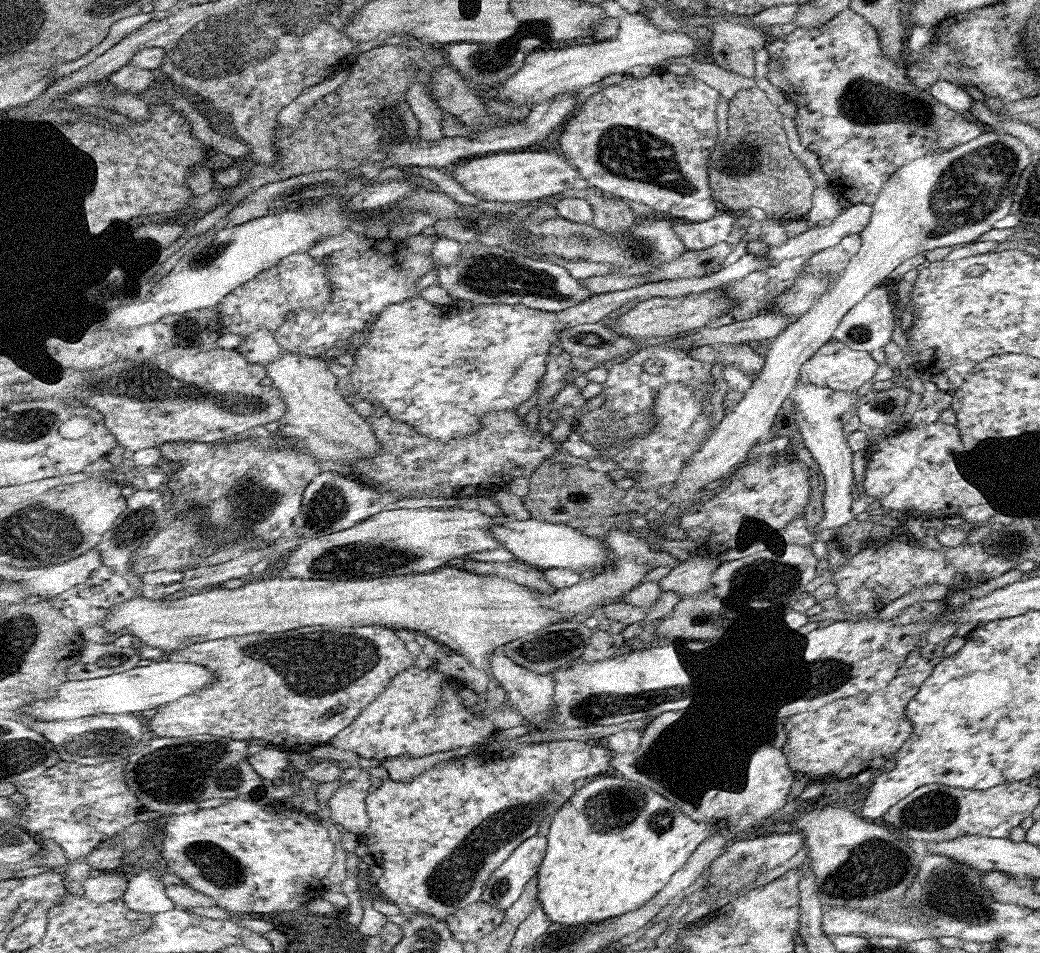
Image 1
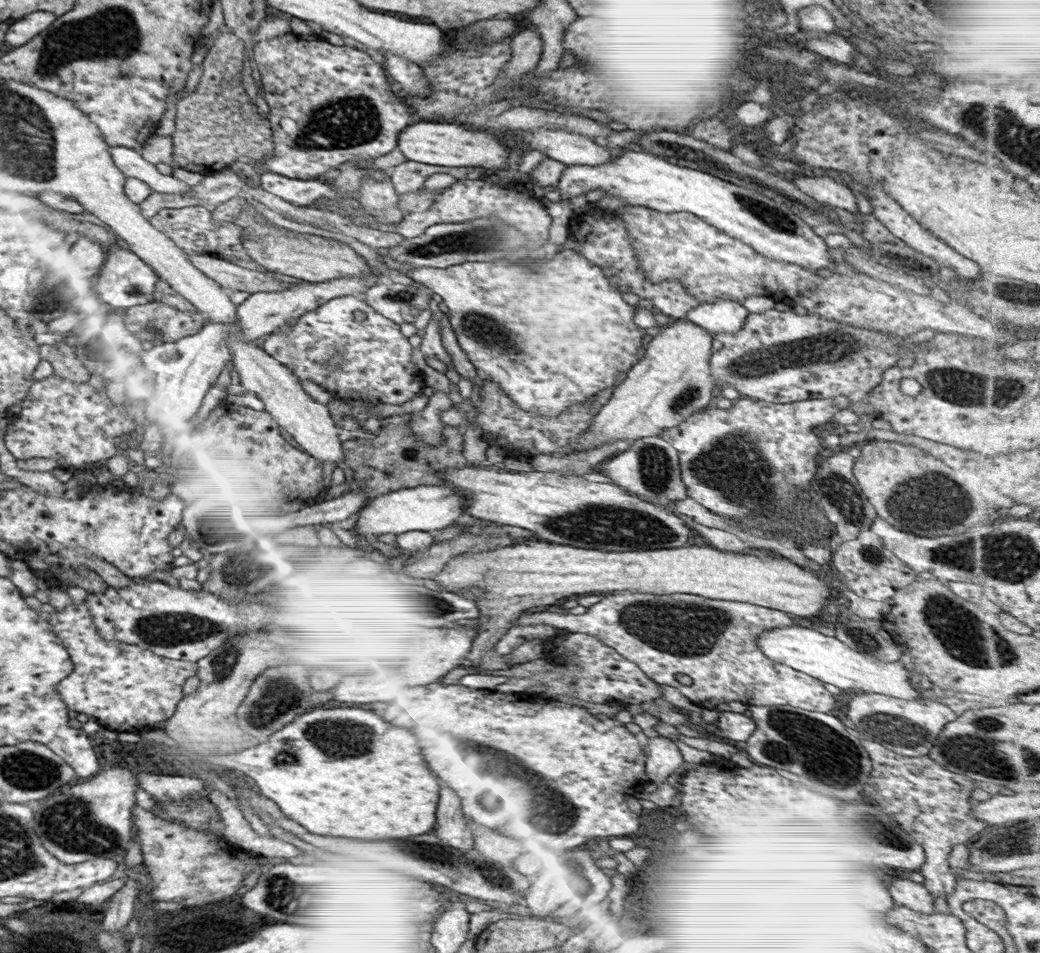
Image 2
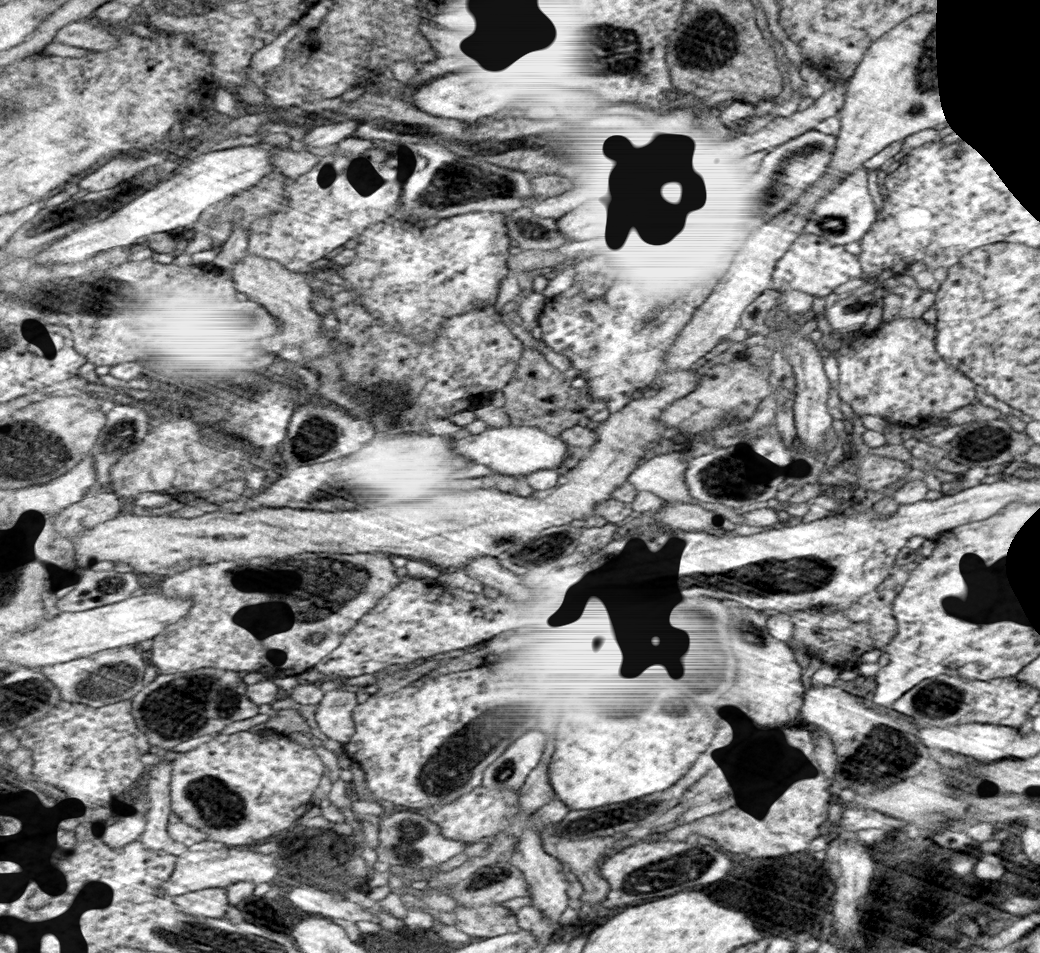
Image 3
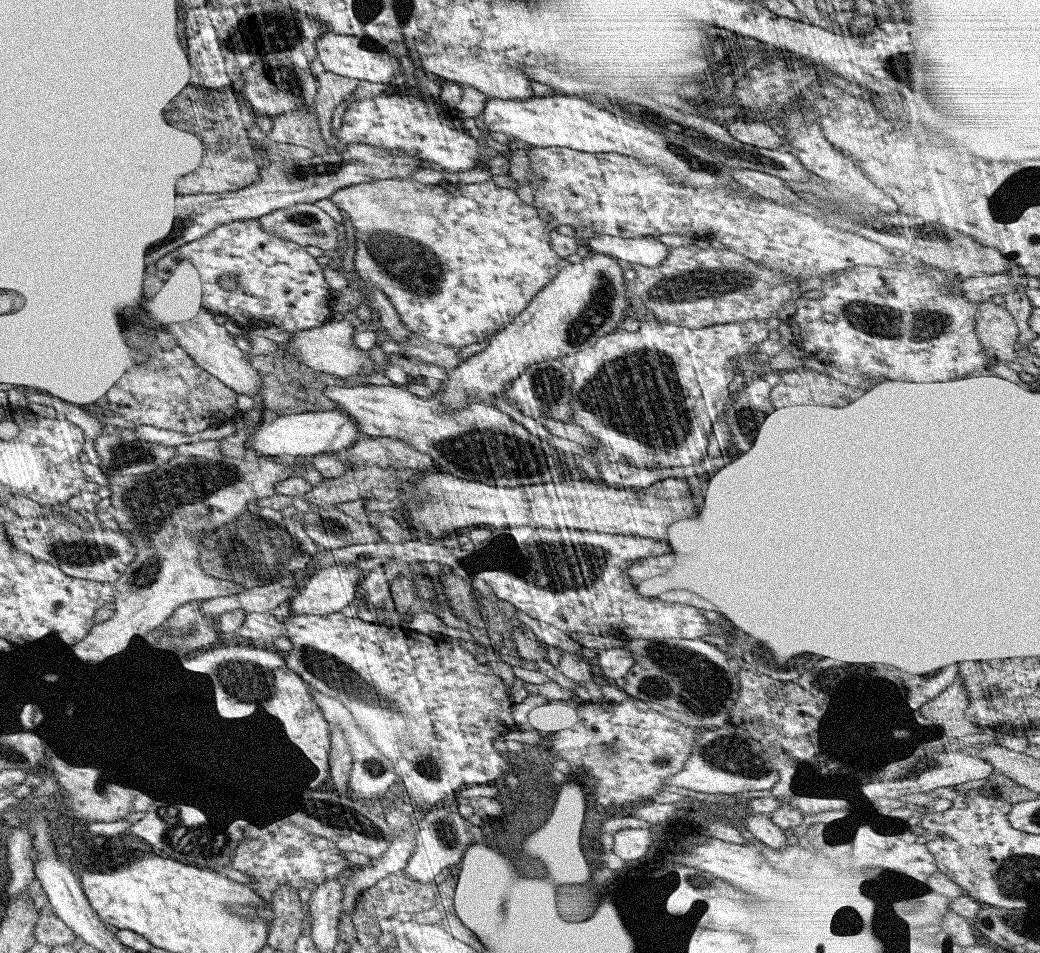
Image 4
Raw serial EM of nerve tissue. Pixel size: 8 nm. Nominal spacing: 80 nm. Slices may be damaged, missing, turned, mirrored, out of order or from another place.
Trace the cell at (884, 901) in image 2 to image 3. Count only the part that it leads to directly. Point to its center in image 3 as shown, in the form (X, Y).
(157, 838)

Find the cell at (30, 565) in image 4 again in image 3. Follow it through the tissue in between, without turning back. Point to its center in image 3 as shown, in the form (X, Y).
(838, 636)

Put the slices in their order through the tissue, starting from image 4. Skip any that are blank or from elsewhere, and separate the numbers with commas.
4, 2, 1, 3

